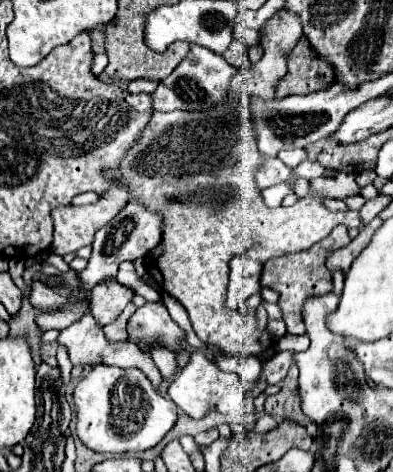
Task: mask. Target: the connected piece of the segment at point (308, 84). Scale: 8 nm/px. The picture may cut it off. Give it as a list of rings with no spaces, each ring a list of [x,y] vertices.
[[[300,38],[292,54],[288,56],[288,72],[276,86],[276,96],[308,94],[328,88],[334,80],[334,70],[328,62],[310,54],[306,38]]]

